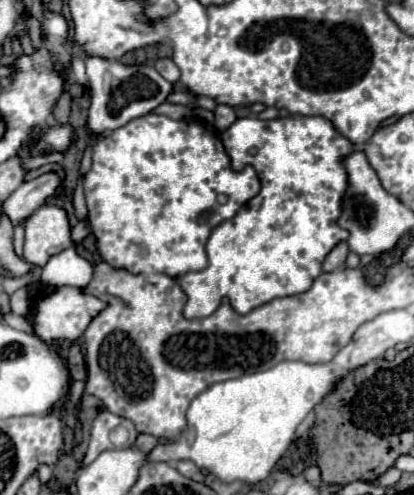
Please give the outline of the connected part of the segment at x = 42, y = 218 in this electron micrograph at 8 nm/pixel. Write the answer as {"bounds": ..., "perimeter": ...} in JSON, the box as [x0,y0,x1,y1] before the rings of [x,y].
{"bounds":[23,205,71,267],"perimeter":[[[43,205],[25,221],[23,257],[31,265],[43,267],[53,255],[67,247],[71,247],[69,221],[61,207]]]}

